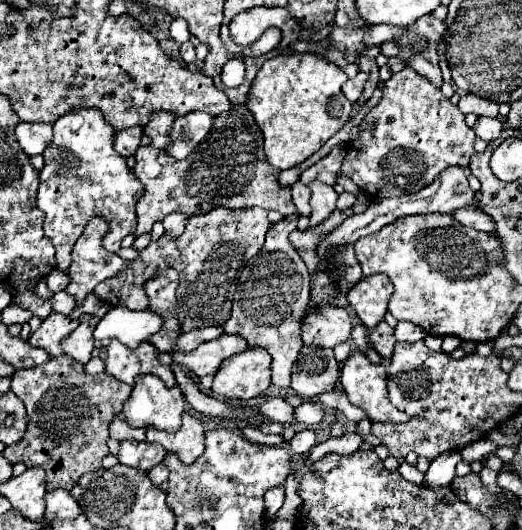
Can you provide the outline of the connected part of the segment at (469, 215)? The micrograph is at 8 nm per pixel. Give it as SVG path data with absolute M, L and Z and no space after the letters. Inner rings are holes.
M469 206L467 210L459 210L459 214L453 214L453 218L459 220L463 226L469 226L481 232L487 232L487 234L495 232L495 222L487 214L483 214L479 208Z

